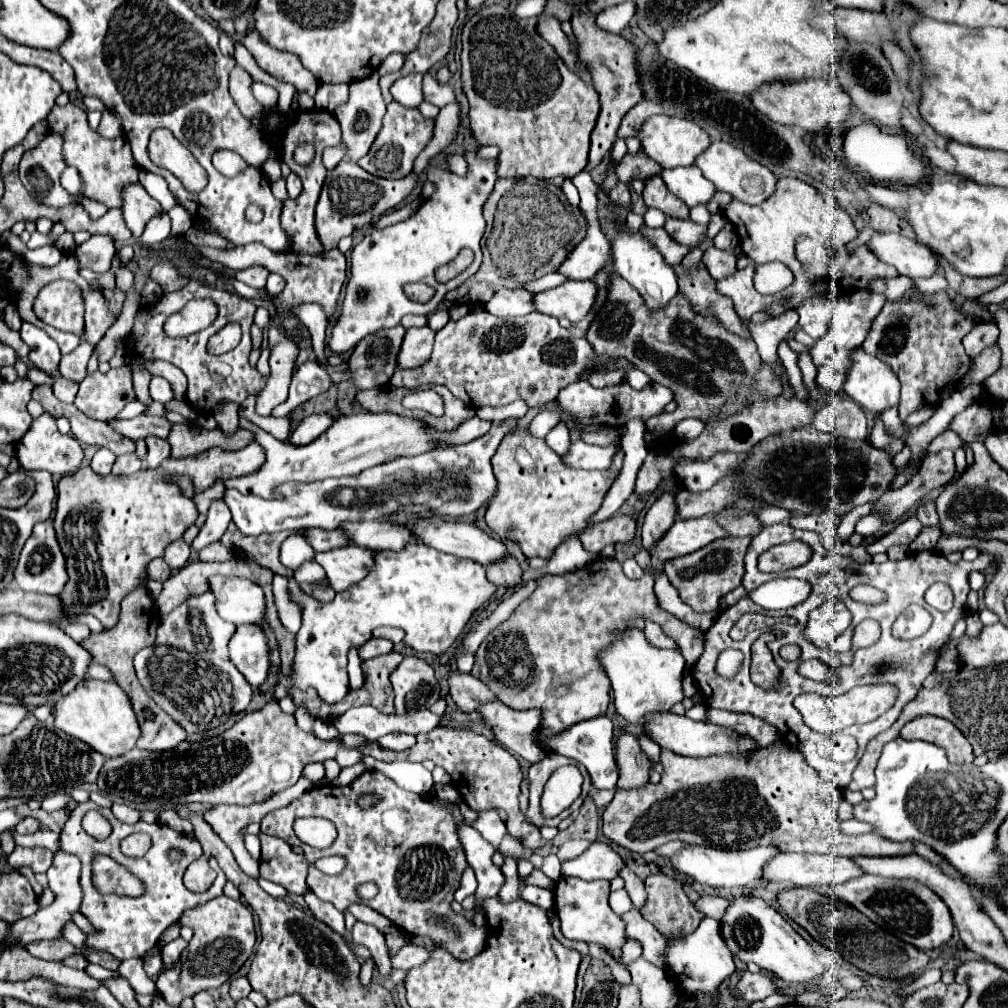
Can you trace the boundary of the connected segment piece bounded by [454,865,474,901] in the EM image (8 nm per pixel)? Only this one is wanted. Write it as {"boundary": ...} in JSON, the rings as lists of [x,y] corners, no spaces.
{"boundary":[[[468,865],[466,871],[462,873],[462,881],[460,881],[460,887],[456,891],[456,901],[464,901],[464,897],[468,897],[470,893],[474,893],[474,869]]]}

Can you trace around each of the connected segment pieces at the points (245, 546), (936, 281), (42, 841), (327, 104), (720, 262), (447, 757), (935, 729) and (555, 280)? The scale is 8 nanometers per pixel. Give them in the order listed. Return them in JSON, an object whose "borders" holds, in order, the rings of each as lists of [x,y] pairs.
{"borders":[[[[231,521],[220,542],[230,551],[240,551],[238,557],[256,561],[262,567],[268,567],[274,573],[280,573],[284,577],[292,577],[292,571],[280,563],[280,545],[290,533],[262,533],[258,537],[242,535],[236,525]]],[[[937,271],[936,277],[930,277],[930,279],[920,279],[920,281],[914,281],[916,287],[922,291],[922,293],[936,293],[938,291],[948,290],[948,282],[944,277],[943,272]]],[[[42,829],[42,831],[32,833],[32,835],[21,835],[13,831],[12,835],[16,845],[24,845],[24,847],[48,847],[48,849],[56,851],[58,833],[54,833],[50,829]]],[[[326,84],[319,85],[318,90],[314,96],[315,107],[322,107],[322,109],[328,109],[330,113],[348,99],[349,84]]],[[[712,247],[704,253],[704,265],[714,279],[724,279],[736,273],[736,255],[732,251]]],[[[436,727],[428,733],[416,735],[416,745],[408,751],[384,751],[378,745],[366,745],[360,749],[364,755],[370,755],[380,761],[434,761],[444,767],[452,777],[454,785],[462,793],[464,801],[474,811],[488,809],[504,809],[508,813],[508,833],[520,839],[542,839],[540,831],[526,821],[526,815],[518,807],[522,771],[514,755],[510,755],[504,747],[486,739],[484,735],[474,733],[472,729],[462,727]]],[[[932,715],[918,717],[902,727],[900,737],[908,741],[922,739],[928,743],[942,745],[948,751],[948,759],[962,765],[974,761],[974,751],[968,739],[960,733],[960,729],[956,729],[956,725],[944,721],[942,717],[932,717]]],[[[550,273],[550,275],[546,275],[546,277],[542,277],[540,281],[532,281],[532,283],[528,283],[526,285],[526,289],[528,291],[536,291],[536,293],[540,293],[540,291],[546,291],[546,289],[554,289],[554,287],[558,287],[558,285],[562,285],[564,281],[568,281],[568,277],[564,277],[562,273]]]]}

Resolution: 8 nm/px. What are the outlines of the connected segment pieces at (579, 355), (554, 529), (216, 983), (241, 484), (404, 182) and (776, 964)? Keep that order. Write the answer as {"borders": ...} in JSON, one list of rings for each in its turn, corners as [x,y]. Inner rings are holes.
{"borders":[[[[474,311],[458,321],[448,321],[438,333],[428,363],[416,369],[396,369],[390,385],[412,387],[440,383],[468,407],[500,407],[514,399],[526,399],[528,407],[546,407],[566,385],[588,379],[600,357],[582,337],[570,335],[558,319],[544,313],[524,317],[496,317],[488,311]]],[[[516,427],[500,441],[500,445],[492,457],[494,475],[498,479],[498,493],[486,509],[486,523],[500,539],[516,541],[526,557],[546,557],[548,559],[564,539],[568,539],[570,535],[578,535],[588,525],[590,517],[600,509],[604,495],[608,493],[610,485],[614,483],[616,473],[622,467],[622,459],[624,459],[624,453],[620,451],[614,457],[614,465],[612,465],[610,473],[572,469],[562,463],[562,459],[544,443],[544,439],[534,437],[528,429]]],[[[226,895],[184,911],[178,923],[192,927],[194,937],[188,943],[184,957],[180,957],[178,973],[174,965],[172,969],[160,973],[160,977],[156,979],[156,989],[164,993],[164,1001],[172,1007],[178,1007],[182,999],[192,997],[198,991],[218,989],[220,985],[230,981],[238,973],[238,969],[244,965],[244,961],[252,955],[252,949],[256,943],[254,917],[250,909],[246,905],[240,905],[240,901],[228,899]]],[[[362,411],[362,413],[340,417],[314,443],[304,445],[304,447],[294,447],[290,443],[276,441],[270,433],[262,431],[258,425],[250,423],[246,417],[240,417],[240,427],[254,433],[254,441],[260,443],[266,451],[266,463],[256,473],[250,473],[238,479],[228,479],[224,483],[228,489],[234,487],[242,493],[252,493],[252,495],[270,499],[270,497],[276,497],[274,489],[280,487],[282,483],[290,483],[290,481],[292,483],[314,483],[314,481],[322,481],[328,477],[352,477],[352,475],[360,475],[368,467],[388,463],[400,455],[420,455],[438,445],[470,443],[482,437],[490,429],[490,423],[478,417],[472,417],[460,423],[452,431],[438,431],[438,429],[428,427],[424,421],[416,417],[402,417],[390,411],[382,411],[382,413]]],[[[344,159],[336,169],[328,171],[328,177],[322,185],[322,193],[316,205],[316,235],[320,239],[320,243],[324,245],[324,249],[334,249],[338,247],[338,241],[342,237],[348,237],[354,233],[354,229],[364,227],[372,221],[376,221],[380,215],[384,215],[386,211],[394,209],[398,203],[402,203],[418,185],[420,175],[418,173],[410,173],[404,179],[382,179],[376,175],[370,175],[368,171],[364,171],[360,165],[352,163],[350,159]]],[[[738,897],[724,913],[720,929],[732,955],[740,957],[744,963],[760,965],[760,969],[770,971],[774,977],[786,983],[808,985],[826,973],[826,967],[818,961],[812,945],[800,937],[792,925],[784,921],[784,917],[766,905],[760,897]]]]}

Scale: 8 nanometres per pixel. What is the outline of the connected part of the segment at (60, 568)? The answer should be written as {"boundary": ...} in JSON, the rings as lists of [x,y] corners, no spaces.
{"boundary":[[[42,521],[36,523],[30,539],[26,541],[22,553],[20,553],[20,561],[16,567],[16,585],[24,591],[32,591],[32,593],[48,593],[48,595],[58,595],[64,591],[68,583],[68,573],[66,573],[66,557],[60,549],[60,543],[56,539],[54,533],[54,525],[52,521]]]}

